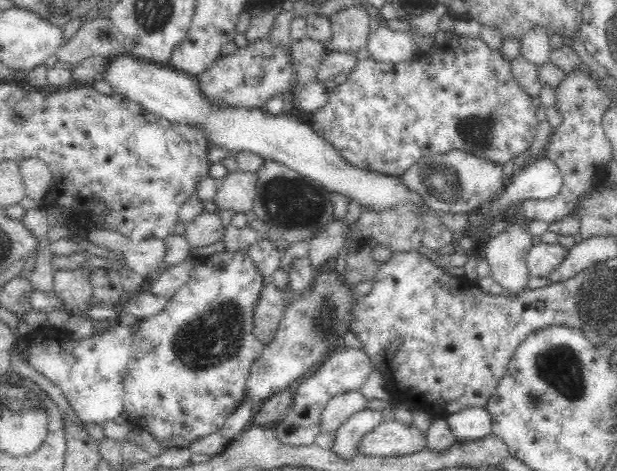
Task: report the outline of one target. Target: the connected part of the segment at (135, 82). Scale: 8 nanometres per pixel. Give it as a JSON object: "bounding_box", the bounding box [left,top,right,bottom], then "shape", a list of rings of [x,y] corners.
{"bounding_box":[103,54,424,210],"shape":[[[125,54],[108,60],[103,79],[114,88],[116,94],[142,110],[170,123],[201,129],[211,145],[226,149],[231,155],[248,152],[265,160],[281,161],[289,169],[326,186],[330,192],[341,193],[346,199],[361,203],[364,208],[381,210],[400,202],[414,202],[420,207],[424,202],[414,190],[406,190],[394,176],[360,170],[346,164],[334,146],[314,131],[308,121],[286,112],[274,115],[263,108],[218,107],[206,98],[198,80],[183,71],[167,69],[164,65]]]}

